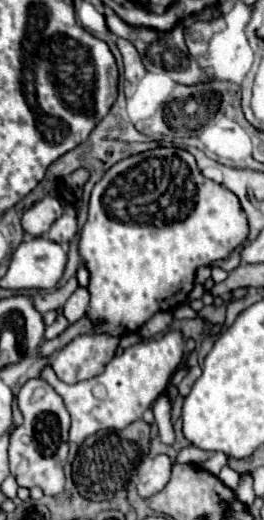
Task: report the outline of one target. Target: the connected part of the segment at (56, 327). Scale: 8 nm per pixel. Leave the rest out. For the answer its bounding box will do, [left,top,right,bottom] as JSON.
[45,312,69,340]

